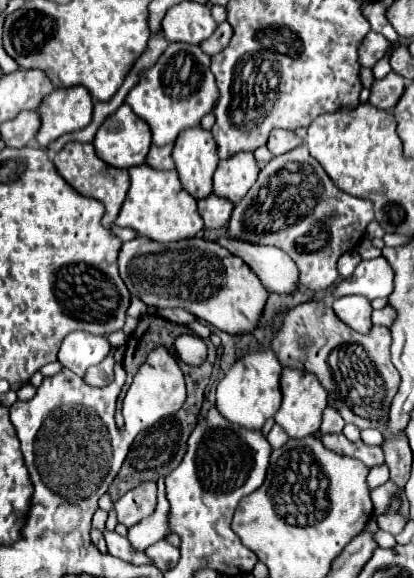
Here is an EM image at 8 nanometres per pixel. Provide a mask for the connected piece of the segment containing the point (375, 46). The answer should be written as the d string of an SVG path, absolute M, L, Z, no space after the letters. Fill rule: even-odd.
M369 32L365 36L365 40L361 42L361 48L359 48L361 66L373 68L385 54L391 52L389 48L393 48L393 46L391 46L391 42L385 36L381 36L377 32Z

